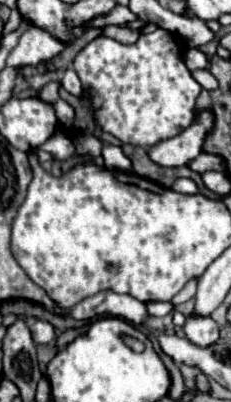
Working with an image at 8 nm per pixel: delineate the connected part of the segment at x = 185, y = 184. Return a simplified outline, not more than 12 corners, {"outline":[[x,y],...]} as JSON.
{"outline":[[177,179],[171,189],[187,195],[197,193],[191,179]]}

